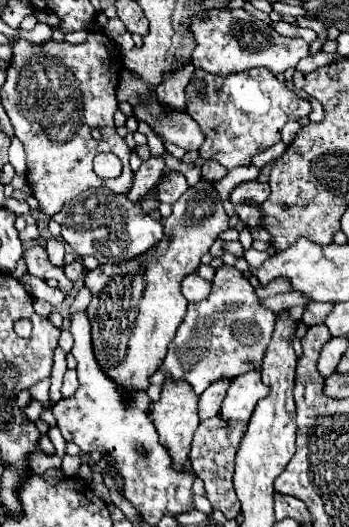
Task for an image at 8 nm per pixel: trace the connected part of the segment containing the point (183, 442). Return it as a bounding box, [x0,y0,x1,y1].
[152,379,200,469]

